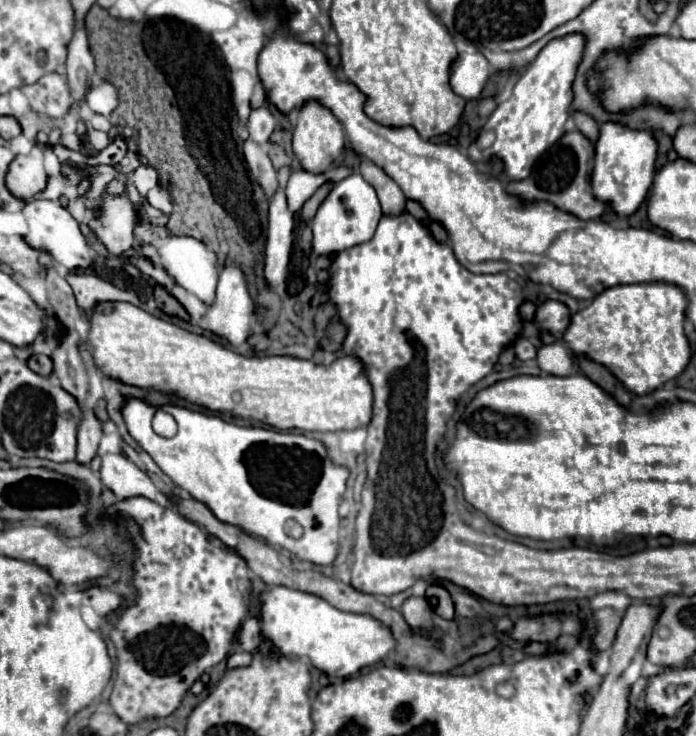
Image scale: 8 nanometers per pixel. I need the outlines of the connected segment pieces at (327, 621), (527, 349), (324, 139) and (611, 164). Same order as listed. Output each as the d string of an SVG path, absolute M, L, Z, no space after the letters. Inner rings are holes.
M267 587L259 593L259 623L263 637L285 657L307 657L313 667L327 675L349 677L363 667L375 665L395 647L391 631L373 617L351 617L325 599L289 587Z
M519 337L519 339L515 341L515 353L517 353L517 357L519 357L521 361L529 361L529 359L535 359L537 349L535 349L535 345L533 345L529 339Z
M311 101L299 109L299 121L293 133L293 153L305 171L315 175L325 173L333 165L333 161L341 155L343 145L345 145L343 125L335 119L335 115L327 107Z
M611 121L605 123L601 127L599 141L595 147L595 169L591 179L595 199L605 203L621 217L633 215L647 197L649 187L653 183L655 159L657 159L657 143L651 131L635 131Z

